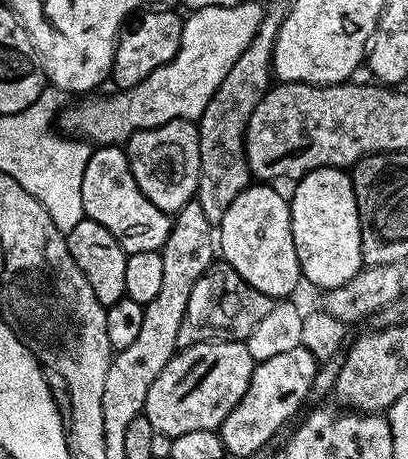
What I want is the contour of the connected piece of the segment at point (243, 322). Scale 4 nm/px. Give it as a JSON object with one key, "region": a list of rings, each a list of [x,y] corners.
{"region":[[[216,261],[193,285],[193,293],[189,293],[189,305],[185,305],[185,317],[181,329],[177,329],[177,348],[202,343],[242,343],[275,304],[276,300],[261,293],[261,289],[253,289],[228,263]]]}

